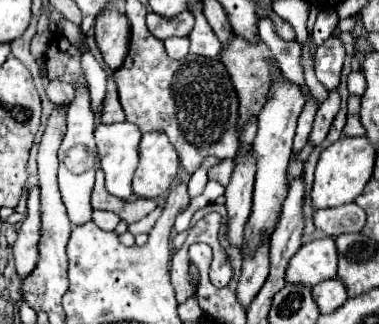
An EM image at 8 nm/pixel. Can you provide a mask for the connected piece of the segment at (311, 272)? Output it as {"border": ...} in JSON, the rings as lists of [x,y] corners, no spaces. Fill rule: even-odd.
{"border":[[[322,237],[300,247],[300,251],[292,257],[288,265],[286,281],[316,285],[322,279],[334,277],[336,269],[338,269],[336,243],[332,237]]]}

